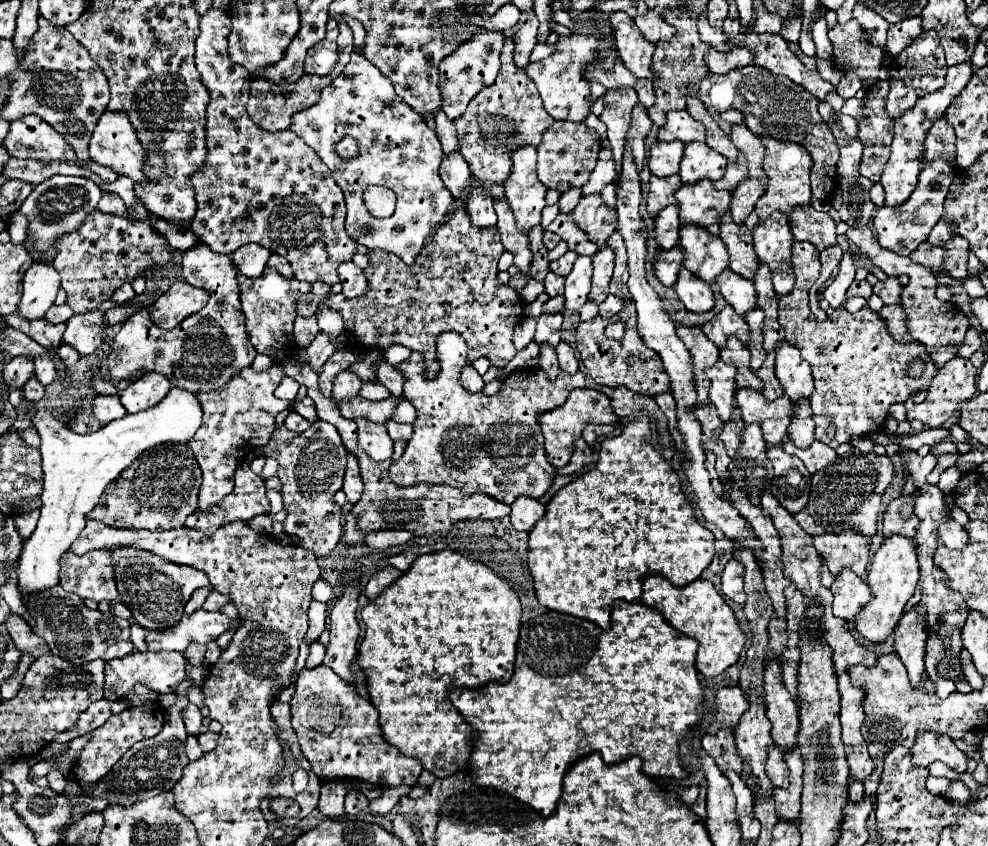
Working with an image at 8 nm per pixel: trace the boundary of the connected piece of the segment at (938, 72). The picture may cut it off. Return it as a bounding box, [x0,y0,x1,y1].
[886,30,946,118]

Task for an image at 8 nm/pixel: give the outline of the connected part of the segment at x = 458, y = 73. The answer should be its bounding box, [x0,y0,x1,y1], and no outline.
[440,30,504,120]

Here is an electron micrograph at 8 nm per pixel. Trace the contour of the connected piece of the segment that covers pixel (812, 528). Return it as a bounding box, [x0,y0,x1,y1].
[796,510,824,536]

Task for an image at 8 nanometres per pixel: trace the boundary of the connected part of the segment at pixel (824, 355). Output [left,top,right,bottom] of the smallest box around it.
[778,242,938,448]

